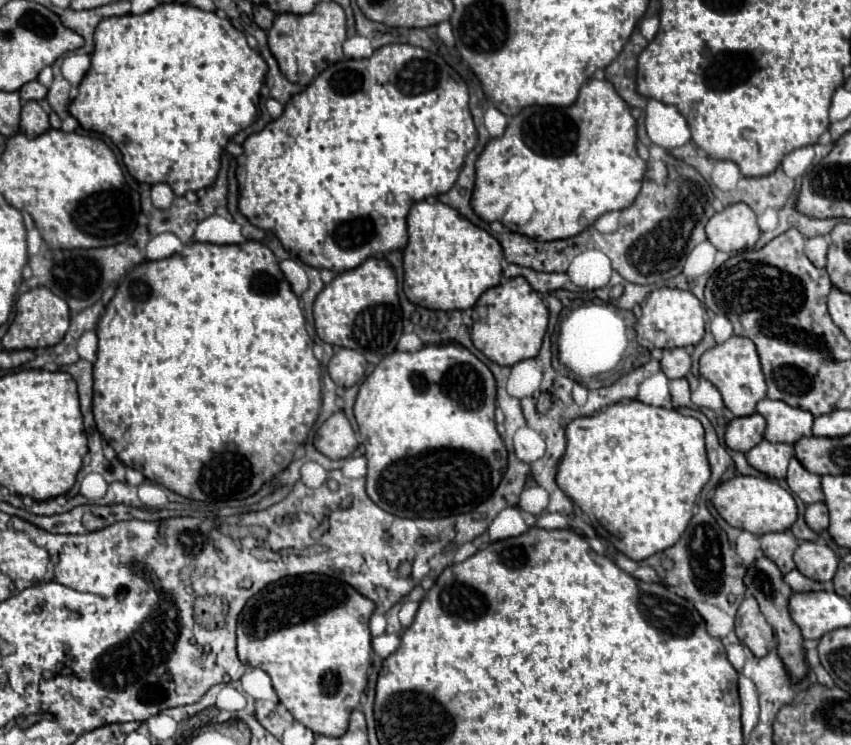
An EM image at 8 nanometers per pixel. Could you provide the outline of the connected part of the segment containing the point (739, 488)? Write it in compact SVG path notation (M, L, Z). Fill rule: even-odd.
M734 476L732 480L720 484L712 498L718 514L734 528L748 530L752 534L768 534L768 532L786 532L798 518L798 508L788 490L784 490L776 480L770 478L754 478L754 476Z

